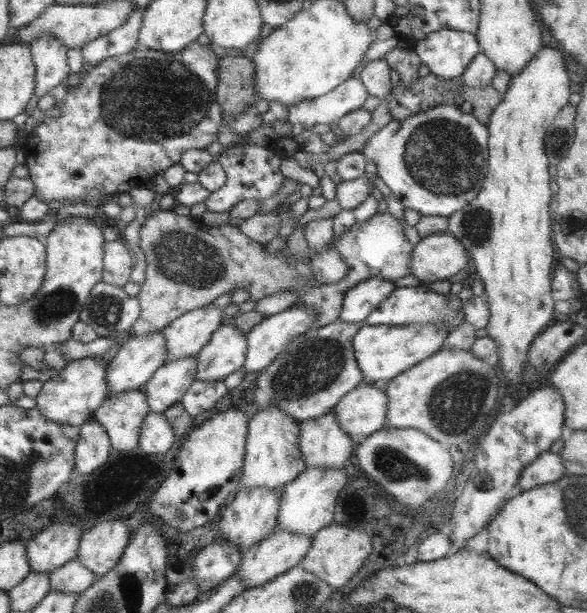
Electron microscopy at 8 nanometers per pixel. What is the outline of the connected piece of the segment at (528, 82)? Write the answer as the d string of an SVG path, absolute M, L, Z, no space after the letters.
M540 48L525 68L510 80L501 102L497 104L486 124L488 128L488 173L477 198L448 216L448 230L463 245L467 256L473 260L473 275L484 284L490 319L485 327L487 338L497 342L499 363L504 376L513 390L523 387L529 348L536 336L545 329L553 318L556 301L551 296L553 244L551 243L552 216L549 204L553 193L549 189L551 176L547 168L543 140L545 131L569 100L569 78L563 66L563 58L553 48Z

